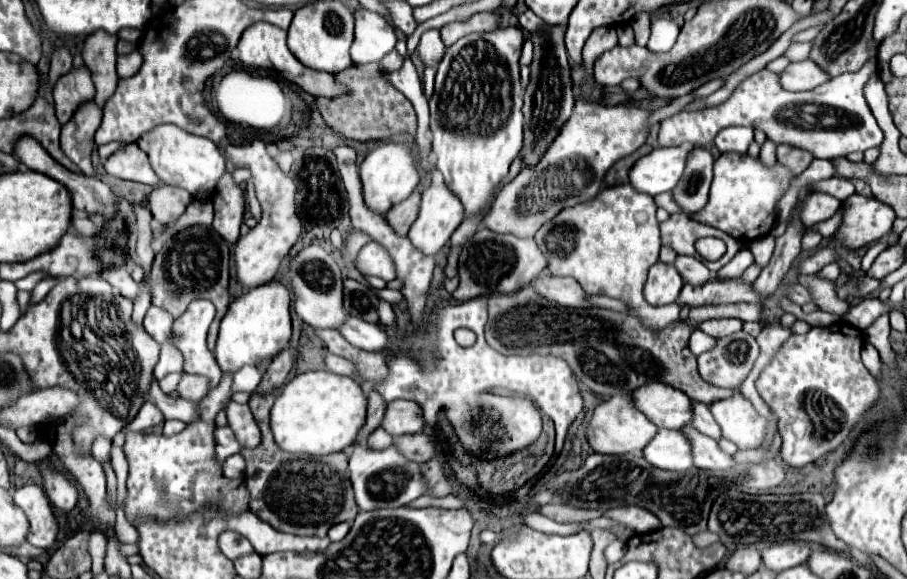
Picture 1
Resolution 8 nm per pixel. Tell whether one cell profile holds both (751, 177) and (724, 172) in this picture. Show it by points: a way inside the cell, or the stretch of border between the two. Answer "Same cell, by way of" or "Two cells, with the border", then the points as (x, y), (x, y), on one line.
Same cell, by way of (738, 174)

